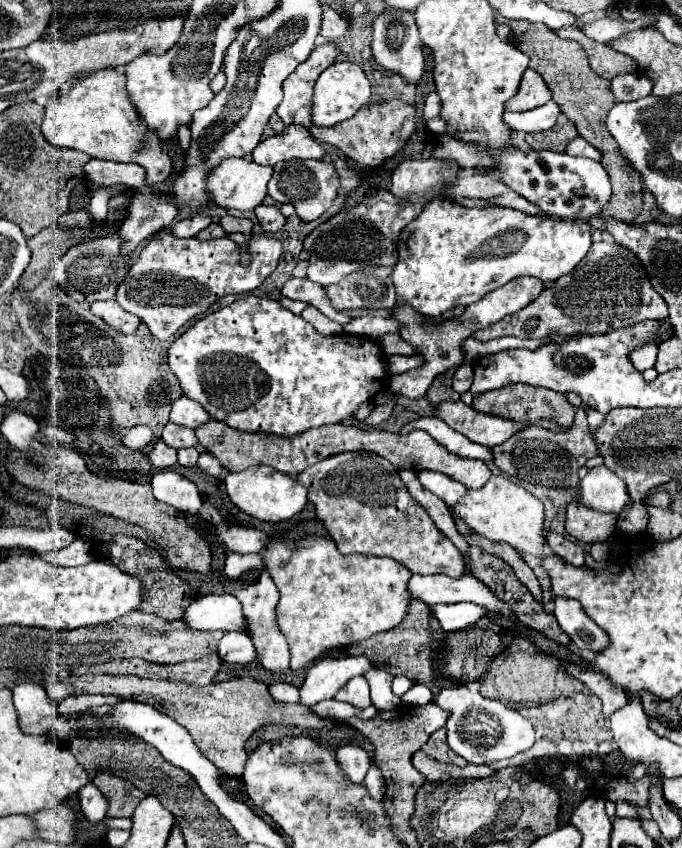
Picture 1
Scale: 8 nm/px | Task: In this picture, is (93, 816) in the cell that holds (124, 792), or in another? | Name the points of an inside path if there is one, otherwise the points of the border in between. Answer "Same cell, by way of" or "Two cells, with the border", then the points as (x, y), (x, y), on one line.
Two cells, with the border (91, 781), (102, 792), (102, 795), (104, 795), (104, 797), (108, 800), (108, 810), (106, 813), (106, 818)

